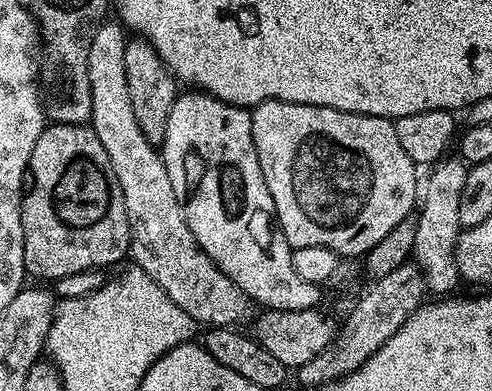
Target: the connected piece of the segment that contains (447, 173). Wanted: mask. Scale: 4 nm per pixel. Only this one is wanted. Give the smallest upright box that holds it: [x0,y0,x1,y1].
[412,158,470,294]

